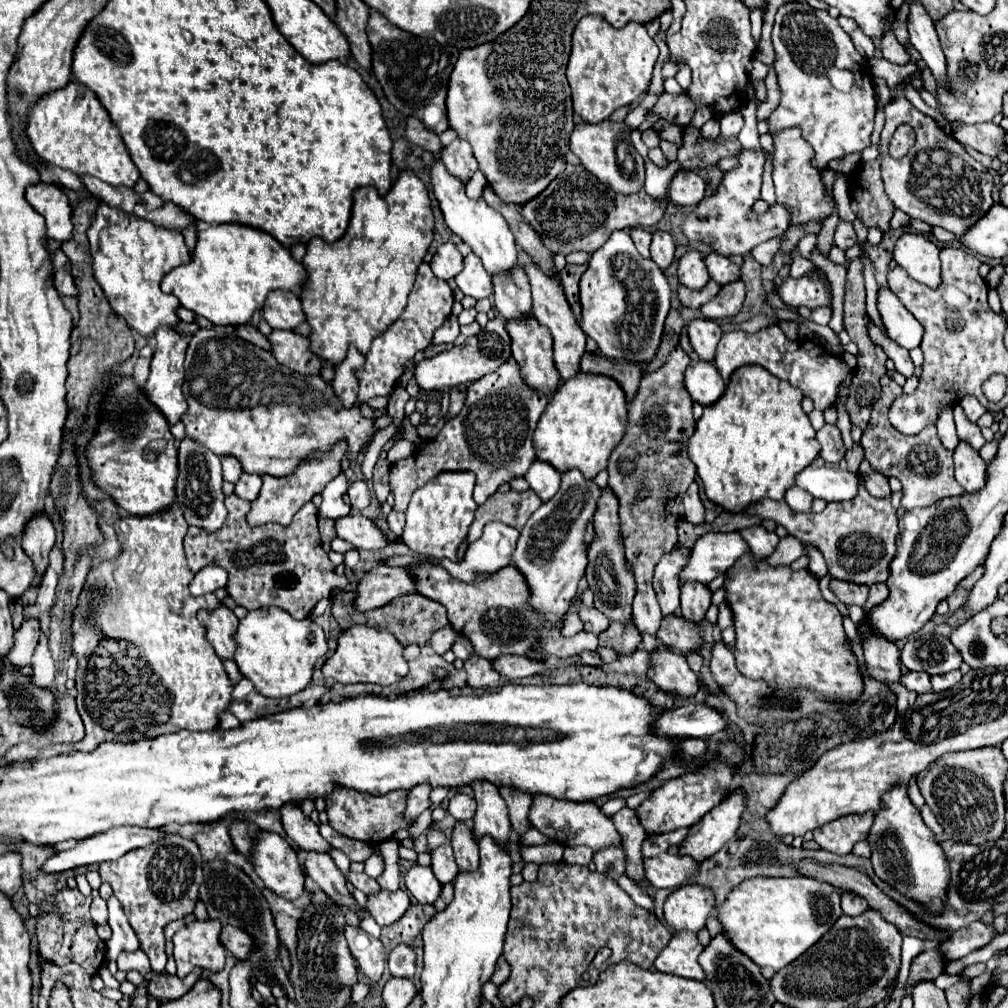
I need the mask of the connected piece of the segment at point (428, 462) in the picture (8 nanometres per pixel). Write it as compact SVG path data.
M513 358L497 368L497 372L471 382L461 412L443 426L441 434L423 442L411 456L389 468L389 486L395 498L393 508L397 512L405 512L411 494L445 470L471 470L477 476L473 500L483 504L497 492L499 484L523 476L535 462L533 432L547 404L547 396L535 394L523 382Z

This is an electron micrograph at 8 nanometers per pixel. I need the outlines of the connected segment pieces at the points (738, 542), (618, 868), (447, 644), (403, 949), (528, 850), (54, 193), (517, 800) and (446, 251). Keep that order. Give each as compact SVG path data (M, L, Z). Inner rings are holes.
M707 532L691 548L687 564L679 572L679 582L709 584L713 578L731 568L735 560L747 552L747 548L749 546L739 532Z
M605 848L593 856L593 862L597 866L597 872L601 872L605 878L617 882L621 876L625 876L627 856L621 848Z
M445 626L445 628L441 628L437 634L433 634L433 638L431 638L429 644L433 646L433 650L435 650L437 654L445 654L447 650L451 650L455 638L457 638L457 632L455 632L451 626Z
M407 944L395 946L389 954L387 966L389 966L391 976L413 978L413 974L415 974L415 950Z
M549 842L543 846L521 846L519 844L519 852L521 858L526 863L533 862L537 865L541 864L557 864L563 858L563 846L557 842Z
M33 184L25 192L27 202L45 218L47 238L65 242L71 236L71 204L61 188L55 184Z
M501 788L499 790L507 808L509 808L509 818L511 818L511 824L513 824L513 830L523 836L525 832L529 832L531 826L531 820L529 820L529 810L531 810L531 802L533 802L533 796L529 794L523 794L523 792L517 792L513 788Z
M453 242L441 244L431 260L431 270L437 278L441 280L449 280L455 278L463 268L463 256L457 250L457 246Z

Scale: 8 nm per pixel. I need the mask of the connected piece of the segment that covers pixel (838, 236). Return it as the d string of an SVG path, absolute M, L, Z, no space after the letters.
M839 220L837 228L835 228L835 244L841 250L847 250L849 246L853 246L857 242L857 234L853 230L853 224L847 220Z

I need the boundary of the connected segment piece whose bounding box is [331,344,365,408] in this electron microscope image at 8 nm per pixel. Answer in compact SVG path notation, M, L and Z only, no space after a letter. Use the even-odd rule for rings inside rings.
M353 344L349 346L345 360L335 366L331 386L335 390L335 396L343 402L345 408L351 408L357 402L357 388L359 388L357 370L363 370L363 366L365 366L365 354L361 354Z

